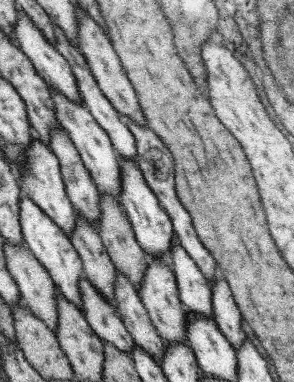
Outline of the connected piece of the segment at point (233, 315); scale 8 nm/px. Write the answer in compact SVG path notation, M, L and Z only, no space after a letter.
M215 278L212 284L210 289L213 319L219 330L237 350L245 340L245 332L241 330L241 314L233 302L227 282L223 278Z

